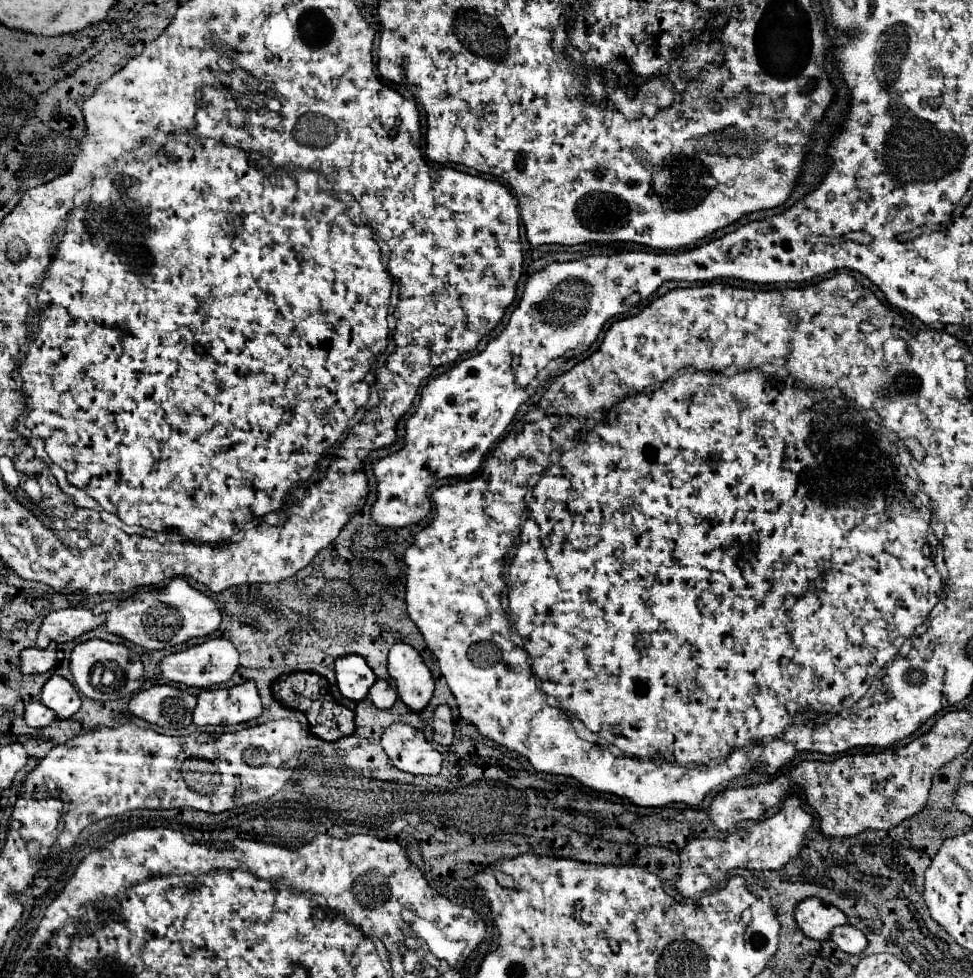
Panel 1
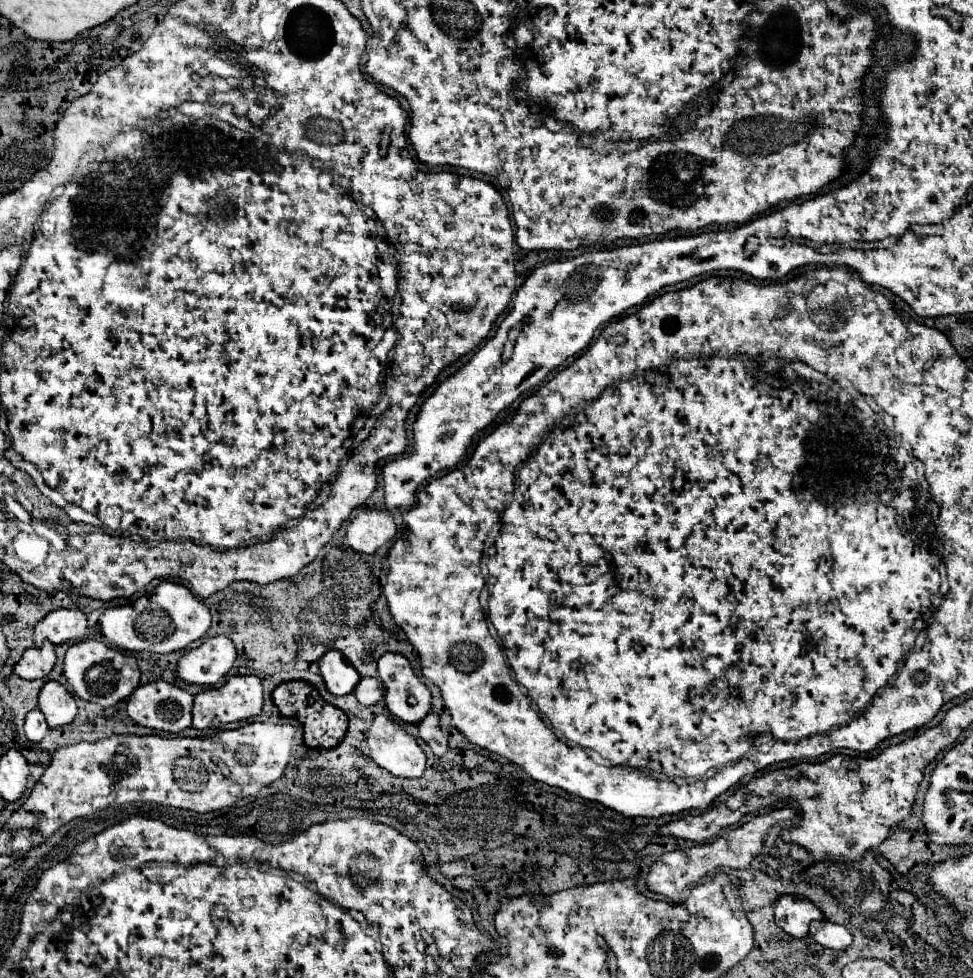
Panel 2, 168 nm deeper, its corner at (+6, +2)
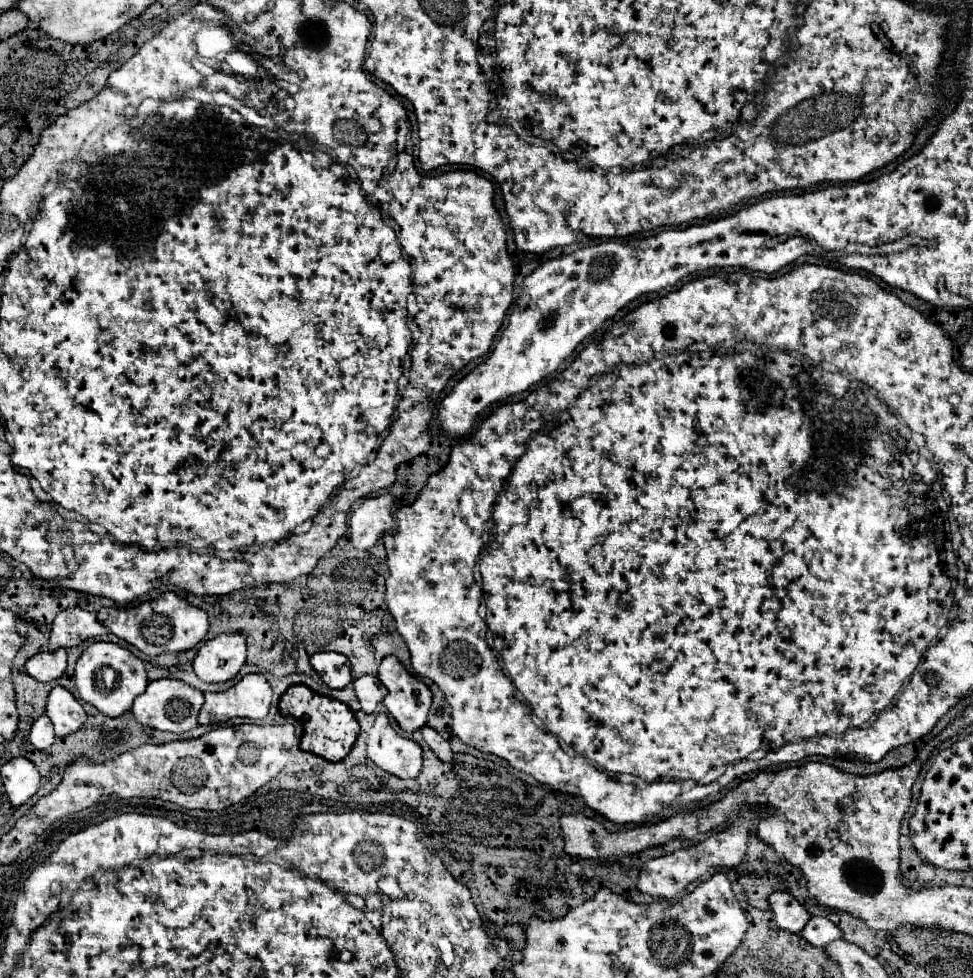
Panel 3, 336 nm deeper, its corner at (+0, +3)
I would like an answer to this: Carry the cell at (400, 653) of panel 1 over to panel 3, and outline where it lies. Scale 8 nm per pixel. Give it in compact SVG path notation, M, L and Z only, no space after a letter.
M384 658L378 668L378 680L388 688L384 704L396 718L402 730L414 732L426 724L432 692L430 688L412 676L398 658Z

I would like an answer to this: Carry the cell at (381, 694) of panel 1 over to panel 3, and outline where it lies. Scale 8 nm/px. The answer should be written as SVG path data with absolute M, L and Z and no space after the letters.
M360 676L354 680L354 690L364 712L374 712L386 696L386 686L376 676Z

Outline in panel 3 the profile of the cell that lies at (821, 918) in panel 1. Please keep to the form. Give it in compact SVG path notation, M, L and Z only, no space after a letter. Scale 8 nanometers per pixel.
M774 892L774 894L770 894L768 900L770 900L770 908L774 912L776 924L786 932L798 934L812 918L812 914L788 892Z

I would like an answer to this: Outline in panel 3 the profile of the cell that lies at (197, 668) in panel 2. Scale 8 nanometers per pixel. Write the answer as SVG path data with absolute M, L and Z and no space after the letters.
M222 634L202 644L192 666L202 682L232 680L246 662L246 640L240 634Z

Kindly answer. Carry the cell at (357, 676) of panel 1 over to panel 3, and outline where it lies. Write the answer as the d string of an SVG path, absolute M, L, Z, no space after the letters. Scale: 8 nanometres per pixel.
M318 652L310 658L310 664L320 674L324 684L328 684L328 688L346 688L354 680L350 662L344 654Z

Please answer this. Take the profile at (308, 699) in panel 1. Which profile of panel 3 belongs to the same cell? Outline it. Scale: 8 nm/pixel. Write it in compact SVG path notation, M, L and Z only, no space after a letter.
M294 684L284 692L284 696L280 700L280 712L284 716L292 716L292 718L302 722L304 734L302 734L300 748L306 752L314 752L314 754L318 754L330 762L342 760L350 752L350 748L352 748L352 744L360 732L360 726L358 726L354 714L350 712L350 708L346 704L342 704L334 698L316 694L304 684Z

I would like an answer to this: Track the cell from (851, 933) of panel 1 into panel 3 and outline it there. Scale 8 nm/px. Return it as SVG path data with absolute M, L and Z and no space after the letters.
M812 916L800 934L812 946L820 946L820 948L826 948L826 944L842 938L842 930L832 920L822 918L822 916Z

